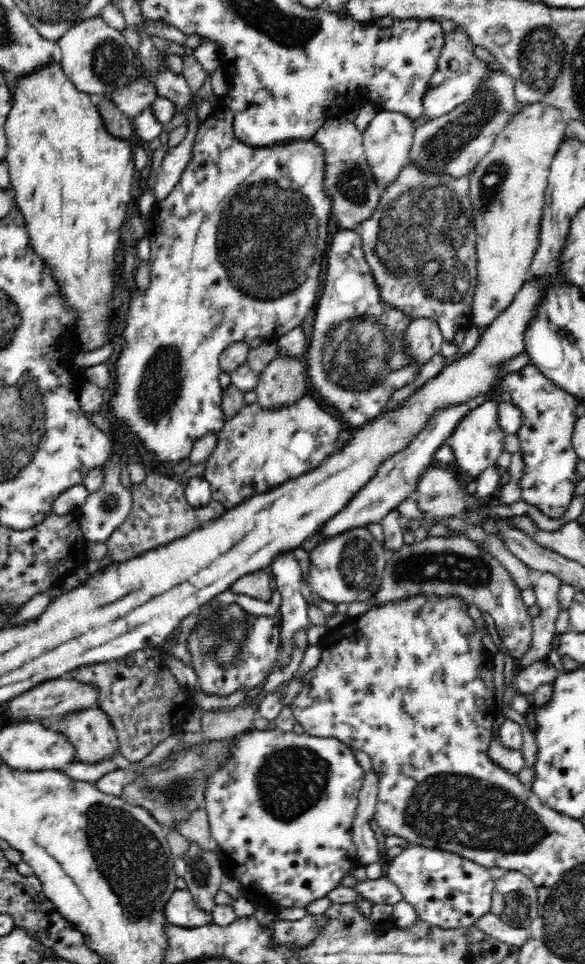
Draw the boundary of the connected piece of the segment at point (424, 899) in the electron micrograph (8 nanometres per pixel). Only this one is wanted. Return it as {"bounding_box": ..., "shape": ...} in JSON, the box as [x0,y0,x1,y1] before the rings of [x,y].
{"bounding_box":[385,845,495,926],"shape":[[[414,845],[402,849],[389,863],[385,876],[398,886],[403,900],[414,906],[418,918],[432,926],[472,926],[490,911],[495,880],[485,866],[446,850]]]}

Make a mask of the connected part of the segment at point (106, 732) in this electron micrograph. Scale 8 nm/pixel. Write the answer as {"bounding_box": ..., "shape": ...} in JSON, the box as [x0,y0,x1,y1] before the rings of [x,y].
{"bounding_box":[55,709,120,764],"shape":[[[83,709],[78,714],[66,714],[62,720],[55,721],[55,725],[74,747],[74,762],[92,764],[120,758],[115,729],[100,709]]]}

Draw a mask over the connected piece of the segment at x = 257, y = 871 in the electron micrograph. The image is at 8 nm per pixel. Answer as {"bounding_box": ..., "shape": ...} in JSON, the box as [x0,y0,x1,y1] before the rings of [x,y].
{"bounding_box":[204,728,364,911],"shape":[[[252,728],[246,733],[238,736],[233,744],[228,746],[228,754],[222,760],[222,766],[214,770],[206,778],[206,788],[204,788],[205,809],[208,815],[208,825],[210,825],[210,835],[214,839],[214,844],[218,845],[218,852],[222,870],[226,875],[230,875],[240,884],[244,890],[244,896],[254,905],[264,908],[271,908],[279,911],[284,908],[304,908],[318,898],[324,898],[327,894],[341,885],[344,876],[350,870],[361,866],[357,855],[356,845],[353,843],[352,824],[356,816],[356,806],[358,806],[358,793],[363,785],[364,773],[356,762],[352,748],[344,745],[340,740],[334,738],[319,738],[305,734],[294,734],[294,732],[283,732],[282,729],[258,730]]]}

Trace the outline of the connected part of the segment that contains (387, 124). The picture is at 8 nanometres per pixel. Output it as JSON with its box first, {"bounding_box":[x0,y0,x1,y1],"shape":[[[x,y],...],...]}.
{"bounding_box":[363,110,416,192],"shape":[[[378,110],[376,117],[370,122],[370,126],[363,133],[363,149],[366,162],[380,192],[383,192],[388,185],[391,185],[400,171],[408,165],[408,152],[413,142],[413,134],[416,122],[407,118],[404,114]]]}

